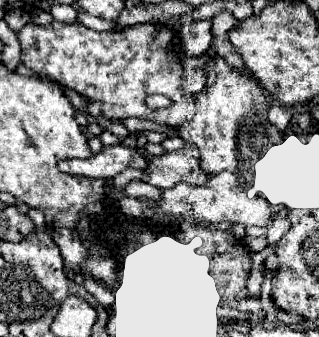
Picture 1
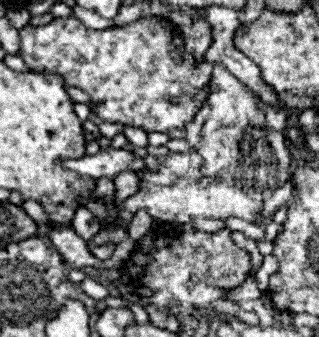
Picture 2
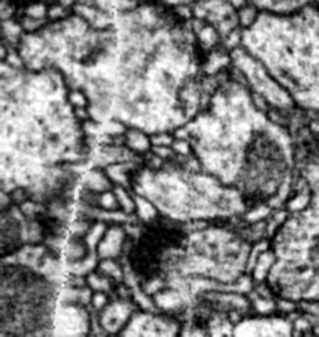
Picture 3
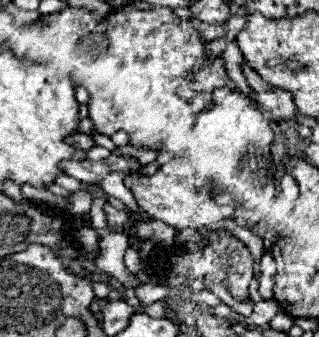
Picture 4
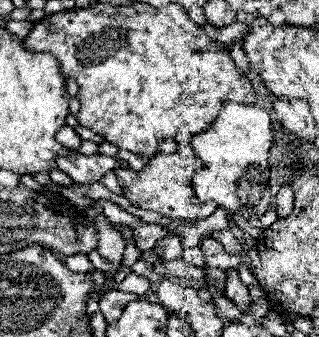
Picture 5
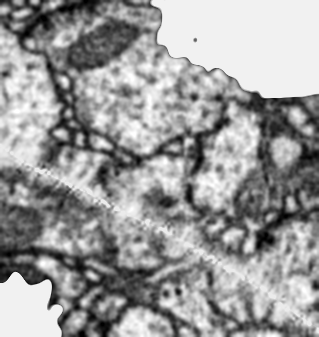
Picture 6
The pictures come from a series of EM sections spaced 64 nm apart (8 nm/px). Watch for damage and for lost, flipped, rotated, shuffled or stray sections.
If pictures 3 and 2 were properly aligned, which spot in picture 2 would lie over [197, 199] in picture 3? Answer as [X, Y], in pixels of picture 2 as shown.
[196, 200]

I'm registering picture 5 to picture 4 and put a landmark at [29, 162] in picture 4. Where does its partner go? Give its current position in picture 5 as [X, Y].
[25, 158]

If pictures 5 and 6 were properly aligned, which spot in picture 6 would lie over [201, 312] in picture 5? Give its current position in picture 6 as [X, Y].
[213, 322]

